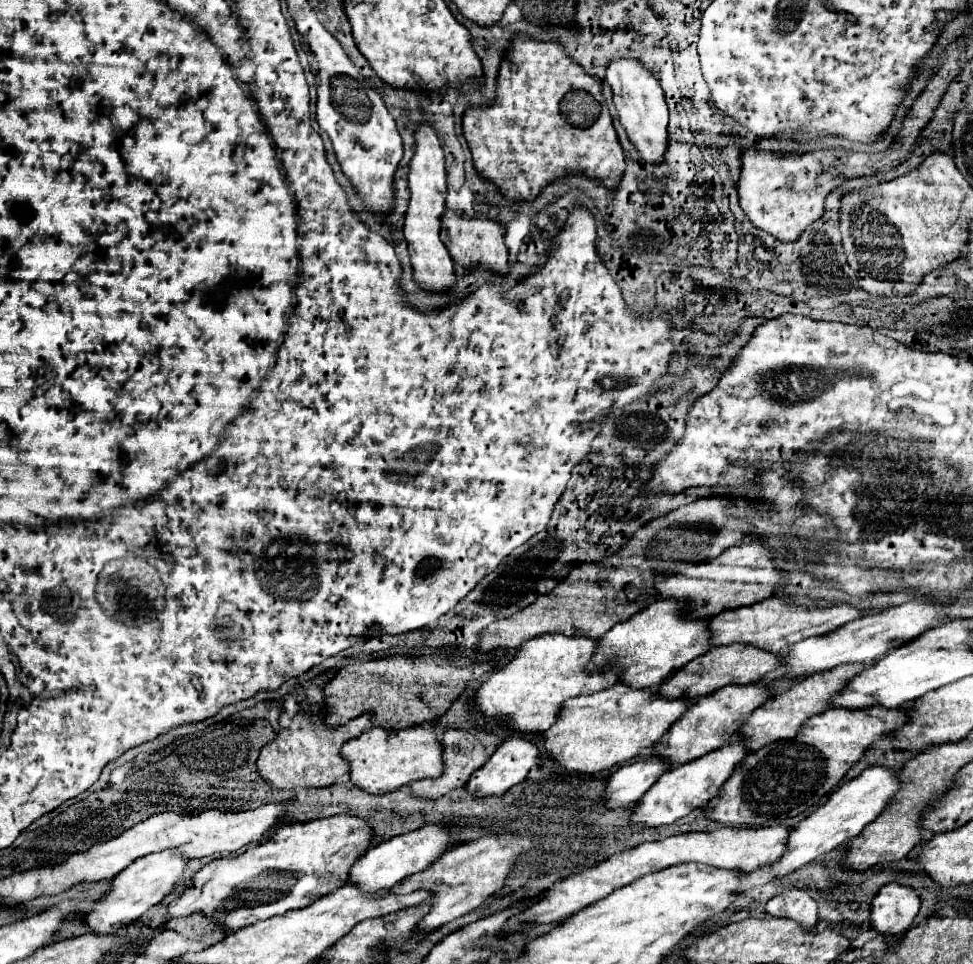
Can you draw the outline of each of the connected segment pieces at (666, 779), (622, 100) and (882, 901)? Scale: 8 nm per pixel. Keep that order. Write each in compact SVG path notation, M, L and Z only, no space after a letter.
M737 739L717 751L707 753L705 757L693 759L689 763L677 765L675 769L667 771L665 775L659 777L659 781L637 801L635 811L633 811L633 821L643 823L647 827L659 827L659 825L669 825L685 815L689 815L695 807L707 805L721 789L721 785L733 775L733 769L749 755L745 749L745 741Z
M615 57L607 65L605 81L613 89L613 103L619 113L619 121L627 131L629 141L635 145L635 149L641 153L641 157L649 163L663 161L663 153L667 147L667 103L663 89L659 81L651 75L647 67L639 59L627 59L627 57Z
M887 883L879 889L871 903L869 921L879 933L891 933L887 937L893 941L913 925L919 907L921 899L911 885Z

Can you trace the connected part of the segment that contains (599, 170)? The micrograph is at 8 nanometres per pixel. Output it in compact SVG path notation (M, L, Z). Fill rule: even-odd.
M515 35L509 43L507 55L499 65L499 73L497 73L497 87L495 87L495 103L493 105L485 105L485 107L471 107L469 111L465 111L463 115L463 135L469 143L471 155L473 155L473 163L475 169L479 171L481 177L489 179L491 183L495 183L499 187L499 191L511 199L511 201L527 201L527 199L535 199L541 191L541 187L545 187L549 181L565 175L565 173L575 173L575 171L583 171L593 179L601 179L607 187L615 187L617 181L621 179L623 171L625 171L625 157L623 157L623 149L617 141L617 133L613 127L613 119L611 113L607 109L605 97L601 93L601 83L597 79L593 79L585 69L579 67L579 63L575 63L563 49L563 45L559 41L537 41L529 35Z

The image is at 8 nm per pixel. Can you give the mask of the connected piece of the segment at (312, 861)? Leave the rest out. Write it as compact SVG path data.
M341 813L307 823L281 825L267 841L249 847L237 857L221 857L207 863L193 875L191 887L169 905L171 917L187 917L203 911L217 917L227 931L235 931L255 919L283 915L291 909L303 909L319 897L343 887L357 859L375 843L373 829L353 813Z

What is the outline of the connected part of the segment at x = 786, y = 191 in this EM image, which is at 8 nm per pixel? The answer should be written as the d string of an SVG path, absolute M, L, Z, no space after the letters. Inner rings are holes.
M891 143L887 151L883 153L873 153L873 155L865 155L865 153L857 153L857 151L839 151L835 149L833 155L829 155L827 151L811 151L811 153L781 153L781 151L763 151L763 149L745 149L741 151L741 173L739 173L739 181L737 181L737 193L739 193L739 205L745 211L745 215L749 217L749 221L771 233L773 237L781 239L781 241L793 241L797 239L805 227L809 223L813 223L817 217L821 217L823 213L823 199L827 197L829 191L833 191L845 177L857 177L857 175L873 175L879 171L889 171L891 167L903 163L909 155L905 153L905 147L899 147L895 151L897 143Z

